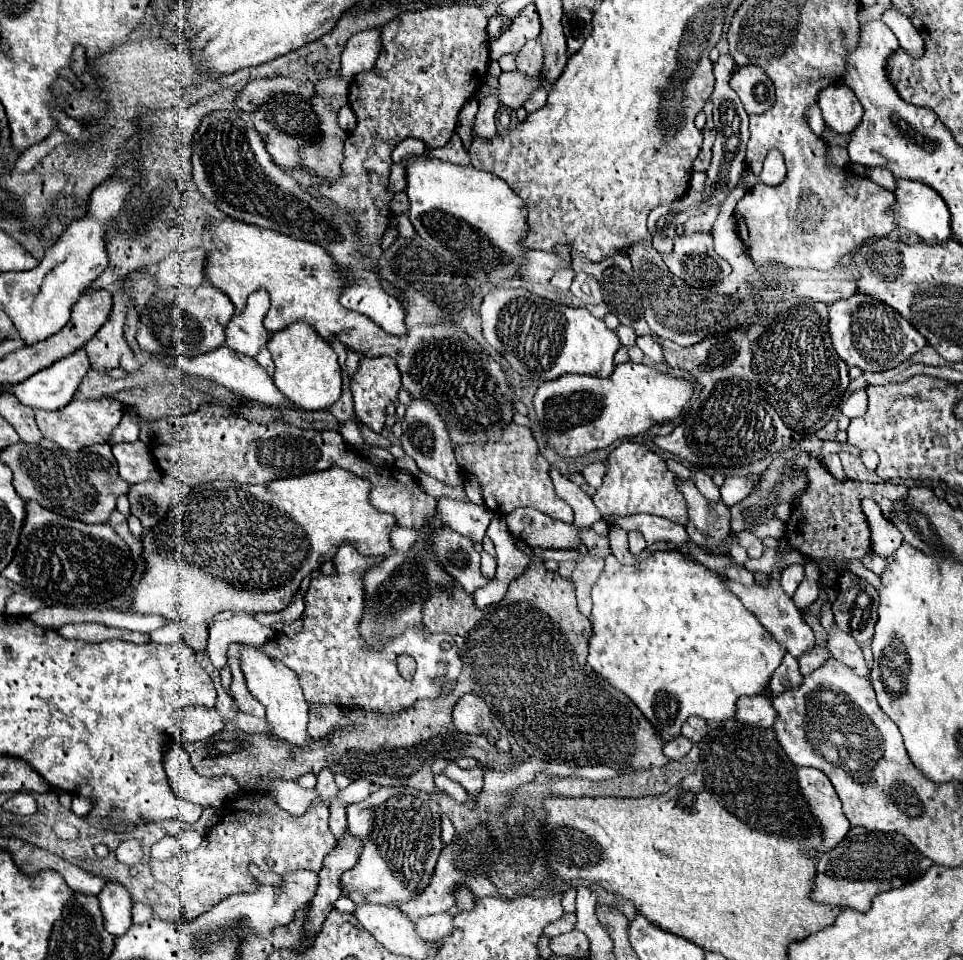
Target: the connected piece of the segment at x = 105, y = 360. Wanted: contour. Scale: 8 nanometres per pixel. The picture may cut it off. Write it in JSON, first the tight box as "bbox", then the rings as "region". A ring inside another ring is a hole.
{"bbox":[85,291,141,373],"region":[[[113,291],[113,311],[109,321],[85,345],[91,367],[99,373],[107,373],[109,369],[115,369],[115,367],[121,367],[127,373],[141,369],[131,347],[123,337],[127,301],[129,297],[123,291]]]}

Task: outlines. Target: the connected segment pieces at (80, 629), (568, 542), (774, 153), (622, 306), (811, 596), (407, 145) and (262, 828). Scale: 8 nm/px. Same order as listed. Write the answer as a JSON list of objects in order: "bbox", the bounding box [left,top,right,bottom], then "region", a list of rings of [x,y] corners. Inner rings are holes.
[{"bbox":[59,623,149,643],"region":[[[69,623],[59,629],[59,633],[65,639],[81,639],[81,641],[109,641],[109,639],[121,639],[121,641],[133,641],[133,643],[145,643],[149,641],[149,633],[133,633],[133,631],[121,631],[115,627],[107,627],[101,623]]]},{"bbox":[505,507,581,551],"region":[[[529,507],[515,509],[511,515],[505,517],[505,521],[509,531],[531,547],[577,551],[581,545],[581,535],[575,525],[551,519]]]},{"bbox":[757,149,785,185],"region":[[[771,149],[767,153],[765,163],[763,163],[763,171],[757,179],[765,185],[779,185],[785,179],[785,161],[777,149]]]},{"bbox":[571,253,651,335],"region":[[[571,253],[573,255],[573,269],[575,273],[577,271],[583,271],[587,275],[593,275],[599,285],[601,285],[601,291],[603,291],[603,299],[607,301],[609,309],[613,315],[617,315],[617,319],[621,321],[621,325],[627,325],[627,327],[633,327],[637,335],[651,335],[649,331],[649,325],[643,317],[643,307],[641,307],[641,295],[635,287],[635,275],[631,271],[631,261],[627,257],[627,253],[615,253],[615,255],[609,255],[605,261],[589,261],[585,255],[581,253]]]},{"bbox":[793,561,821,609],"region":[[[813,561],[805,563],[805,579],[801,581],[801,585],[797,587],[797,591],[793,595],[793,601],[799,609],[809,607],[819,597],[819,581],[821,581],[819,577],[821,577],[819,567],[813,565]]]},{"bbox":[393,139,427,163],"region":[[[403,139],[399,143],[399,147],[395,147],[393,151],[393,163],[399,163],[403,159],[409,159],[413,155],[423,155],[427,149],[427,145],[421,141],[421,139]]]},{"bbox":[149,793,335,919],"region":[[[239,793],[223,805],[219,823],[209,829],[195,851],[180,851],[173,857],[170,844],[159,844],[167,833],[155,821],[149,823],[153,823],[153,833],[157,835],[157,841],[149,849],[151,873],[175,893],[183,919],[193,919],[209,911],[215,903],[233,893],[257,891],[261,885],[247,869],[251,861],[255,861],[261,871],[275,871],[279,875],[301,869],[321,871],[323,857],[335,847],[333,833],[329,831],[329,809],[321,799],[315,799],[303,815],[291,815],[265,793]]]}]

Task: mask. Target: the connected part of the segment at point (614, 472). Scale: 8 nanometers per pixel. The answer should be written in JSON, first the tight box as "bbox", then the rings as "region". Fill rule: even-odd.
{"bbox":[593,441,689,525],"region":[[[623,441],[615,451],[611,451],[607,457],[607,473],[601,487],[593,495],[593,503],[603,517],[651,513],[681,525],[689,519],[685,499],[675,485],[675,473],[665,467],[665,461],[655,451],[635,441]]]}

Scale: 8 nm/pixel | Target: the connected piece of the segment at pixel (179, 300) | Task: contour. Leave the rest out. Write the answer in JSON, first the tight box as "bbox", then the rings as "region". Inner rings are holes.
{"bbox":[137,283,235,357],"region":[[[203,283],[195,289],[183,285],[159,289],[139,313],[137,341],[147,353],[157,353],[161,357],[193,357],[225,343],[225,323],[229,323],[233,315],[235,305],[231,299],[211,283]]]}

